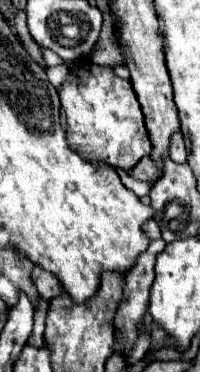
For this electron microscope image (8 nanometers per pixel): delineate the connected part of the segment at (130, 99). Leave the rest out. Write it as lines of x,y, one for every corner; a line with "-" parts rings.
93,65
93,79
85,69
79,73
69,69
67,79
59,87
61,107
67,115
67,139
71,149
91,159
91,163
111,163
111,167
135,165
149,153
149,137
143,123
143,113
131,83
113,75
109,67

